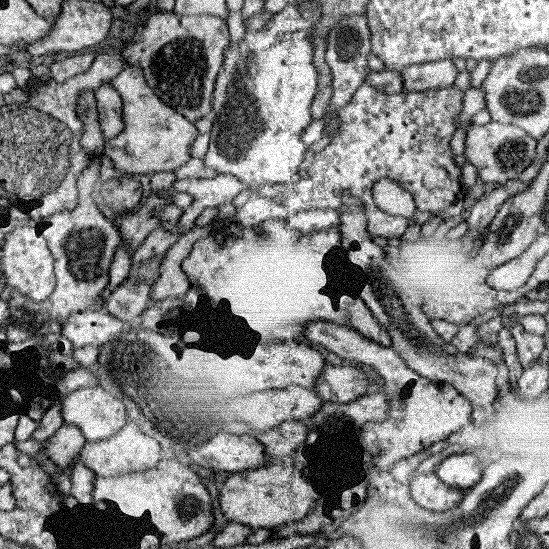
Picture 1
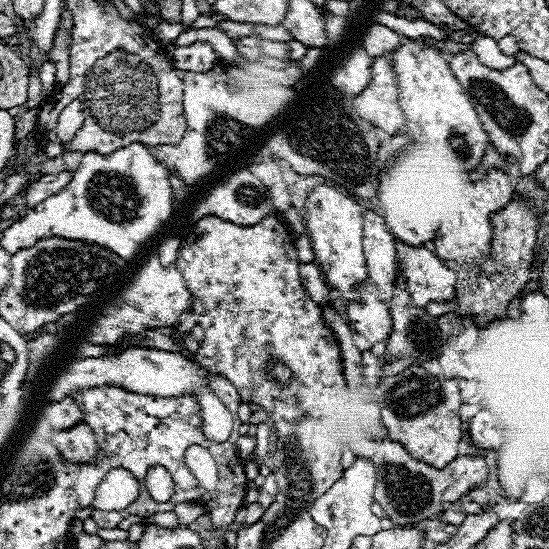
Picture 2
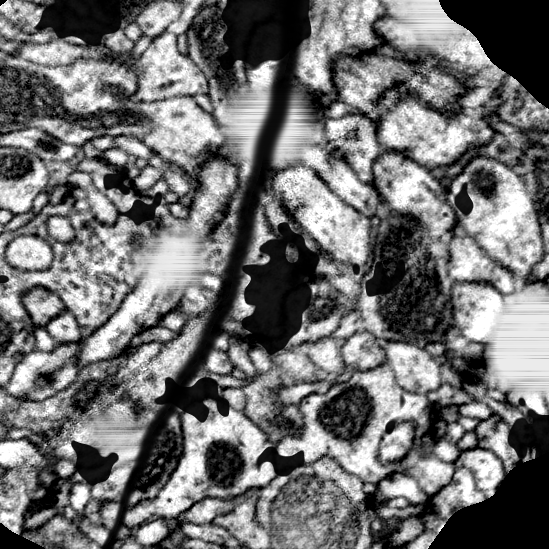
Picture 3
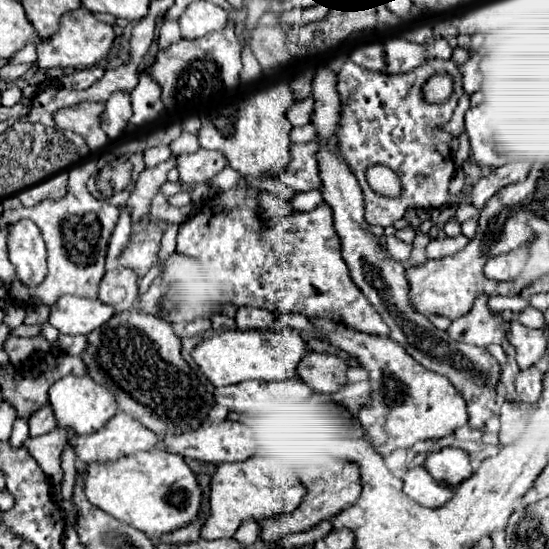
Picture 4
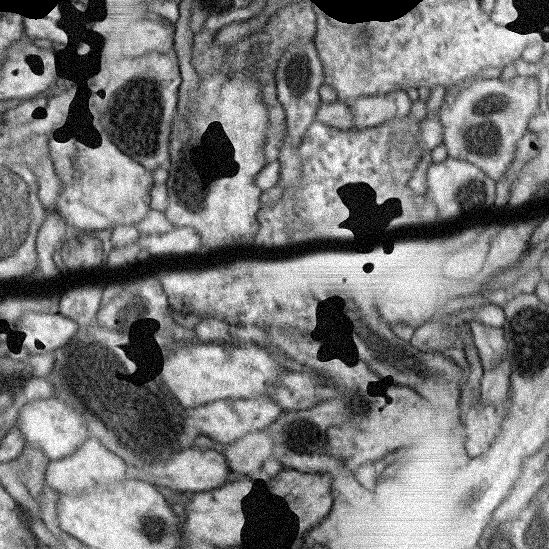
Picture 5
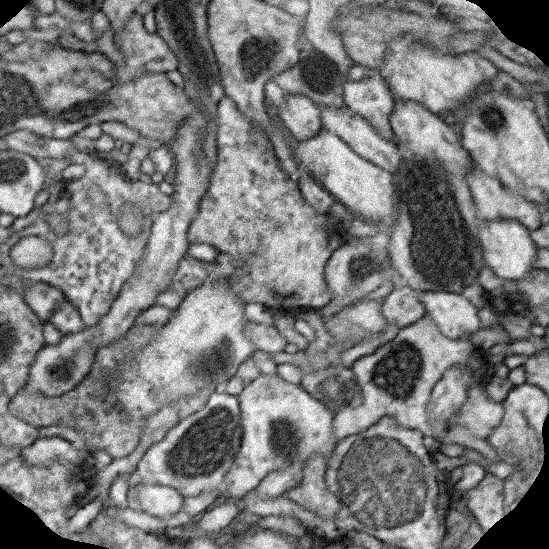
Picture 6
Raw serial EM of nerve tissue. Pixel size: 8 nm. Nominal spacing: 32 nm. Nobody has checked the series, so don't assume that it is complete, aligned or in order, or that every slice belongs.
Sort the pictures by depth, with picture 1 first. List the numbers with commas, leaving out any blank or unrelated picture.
1, 5, 4, 6, 3, 2

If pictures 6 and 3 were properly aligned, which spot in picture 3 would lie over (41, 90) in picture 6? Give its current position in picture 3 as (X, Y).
(62, 93)

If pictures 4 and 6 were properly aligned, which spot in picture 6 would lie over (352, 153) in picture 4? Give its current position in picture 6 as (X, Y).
(137, 259)

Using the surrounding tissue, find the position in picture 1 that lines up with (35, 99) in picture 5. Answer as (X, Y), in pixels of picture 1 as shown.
(83, 52)

